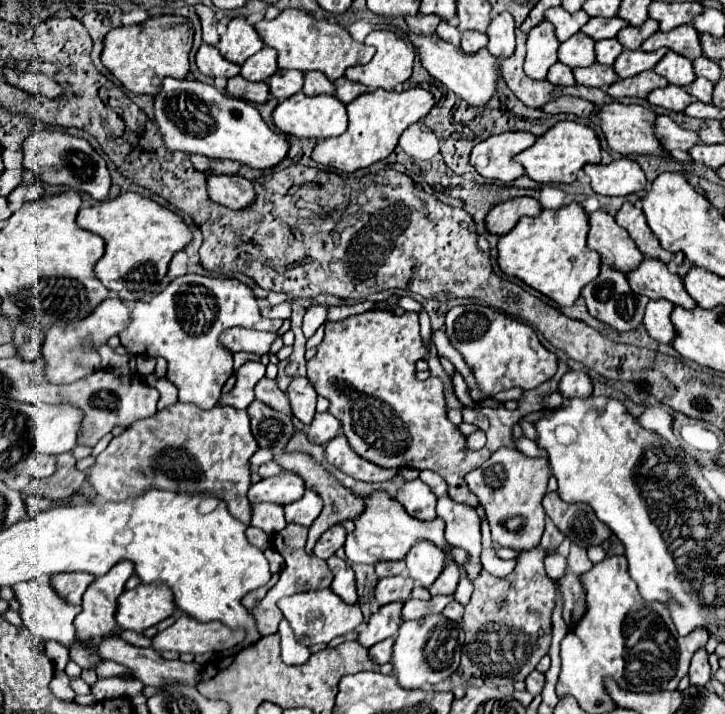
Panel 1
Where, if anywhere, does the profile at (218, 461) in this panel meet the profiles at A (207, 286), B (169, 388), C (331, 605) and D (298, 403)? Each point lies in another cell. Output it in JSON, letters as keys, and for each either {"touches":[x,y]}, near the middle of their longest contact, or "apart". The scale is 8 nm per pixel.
{"A":{"touches":[196,406]},"B":{"touches":[168,406]},"C":"apart","D":"apart"}

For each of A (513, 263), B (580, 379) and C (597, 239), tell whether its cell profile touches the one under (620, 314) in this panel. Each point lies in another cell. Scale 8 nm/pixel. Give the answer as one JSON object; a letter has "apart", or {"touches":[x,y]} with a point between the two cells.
{"A":{"touches":[590,280]},"B":"apart","C":{"touches":[614,267]}}

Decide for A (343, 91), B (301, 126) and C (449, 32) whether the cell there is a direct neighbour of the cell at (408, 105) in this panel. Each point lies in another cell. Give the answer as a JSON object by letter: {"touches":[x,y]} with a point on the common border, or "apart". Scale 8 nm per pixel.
{"A":{"touches":[357,97]},"B":{"touches":[342,132]},"C":"apart"}

